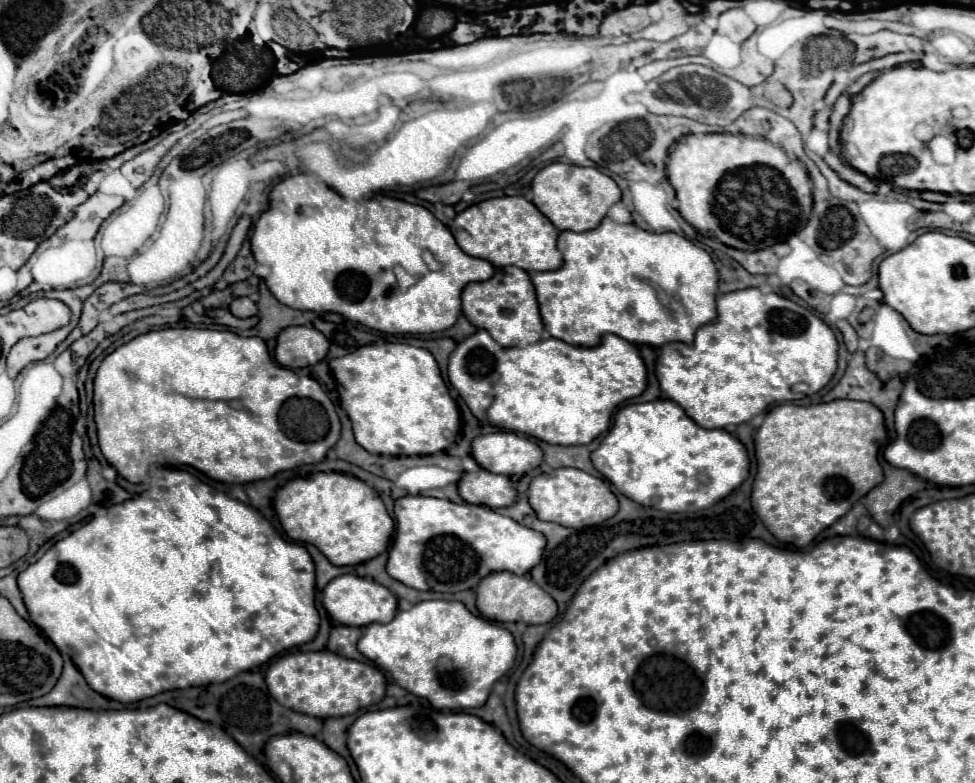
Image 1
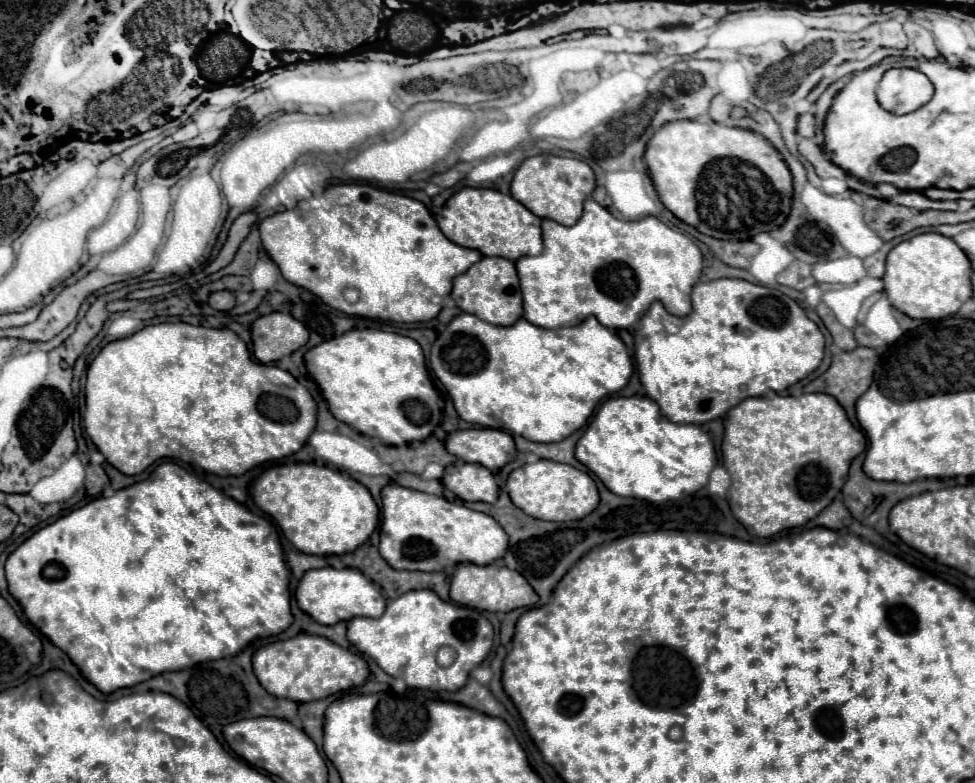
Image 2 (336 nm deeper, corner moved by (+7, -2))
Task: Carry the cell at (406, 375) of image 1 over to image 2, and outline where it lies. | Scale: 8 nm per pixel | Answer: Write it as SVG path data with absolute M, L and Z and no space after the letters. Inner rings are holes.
M352 328L338 338L326 340L310 348L304 354L304 362L312 378L318 382L330 412L338 420L346 422L348 426L352 426L354 430L366 436L380 438L382 442L392 446L400 446L416 440L426 440L440 424L440 416L442 416L440 396L436 394L432 380L428 378L420 344L408 336L400 336L400 334L384 332L376 328L364 328L364 330Z

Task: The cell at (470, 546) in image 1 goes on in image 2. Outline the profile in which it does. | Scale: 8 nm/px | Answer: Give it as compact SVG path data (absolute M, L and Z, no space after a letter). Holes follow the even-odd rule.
M396 482L382 488L380 554L396 570L442 572L454 568L456 562L484 566L502 558L506 548L508 534L488 514L448 502L444 496L404 488Z

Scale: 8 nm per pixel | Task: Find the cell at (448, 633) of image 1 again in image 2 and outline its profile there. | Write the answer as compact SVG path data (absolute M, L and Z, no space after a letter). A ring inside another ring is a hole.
M410 590L390 602L380 618L352 618L348 622L348 640L390 676L406 676L406 684L412 688L428 690L458 690L466 684L468 674L490 652L494 630L492 624L474 608L444 602L432 590ZM442 646L458 650L458 658L452 666L440 668L436 664L436 652Z

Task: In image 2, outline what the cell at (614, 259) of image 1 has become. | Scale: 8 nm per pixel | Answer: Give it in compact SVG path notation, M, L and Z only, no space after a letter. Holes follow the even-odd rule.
M592 198L584 202L584 214L574 226L562 226L554 220L542 220L544 250L538 256L522 256L516 260L520 266L520 290L524 294L524 318L540 328L560 328L574 326L586 316L596 316L606 328L636 328L642 312L660 300L666 310L674 316L690 314L690 292L700 280L702 272L702 252L700 248L682 232L672 230L656 216L646 216L640 220L618 220L606 208L602 208Z

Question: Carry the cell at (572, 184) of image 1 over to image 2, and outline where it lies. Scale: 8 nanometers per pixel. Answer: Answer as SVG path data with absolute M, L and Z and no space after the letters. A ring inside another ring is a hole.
M538 154L526 158L520 164L520 168L512 178L510 194L536 216L550 218L564 226L572 226L582 216L582 204L592 194L594 186L596 186L594 172L586 162L566 156Z

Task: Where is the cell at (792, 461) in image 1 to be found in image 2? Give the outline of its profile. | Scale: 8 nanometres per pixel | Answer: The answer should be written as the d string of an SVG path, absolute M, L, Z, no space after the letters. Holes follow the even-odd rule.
M834 396L746 398L724 416L722 464L732 480L726 494L730 510L758 538L804 526L836 498L850 462L864 450L864 434L852 426Z

